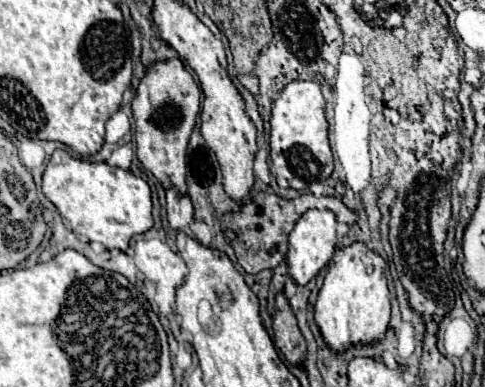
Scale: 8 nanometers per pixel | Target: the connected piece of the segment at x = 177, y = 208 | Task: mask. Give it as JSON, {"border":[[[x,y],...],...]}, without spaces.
{"border":[[[172,187],[166,189],[166,211],[168,211],[168,223],[172,229],[180,229],[188,235],[192,235],[190,231],[190,223],[194,217],[192,211],[192,201],[188,195],[178,195],[178,191],[174,191]]]}

